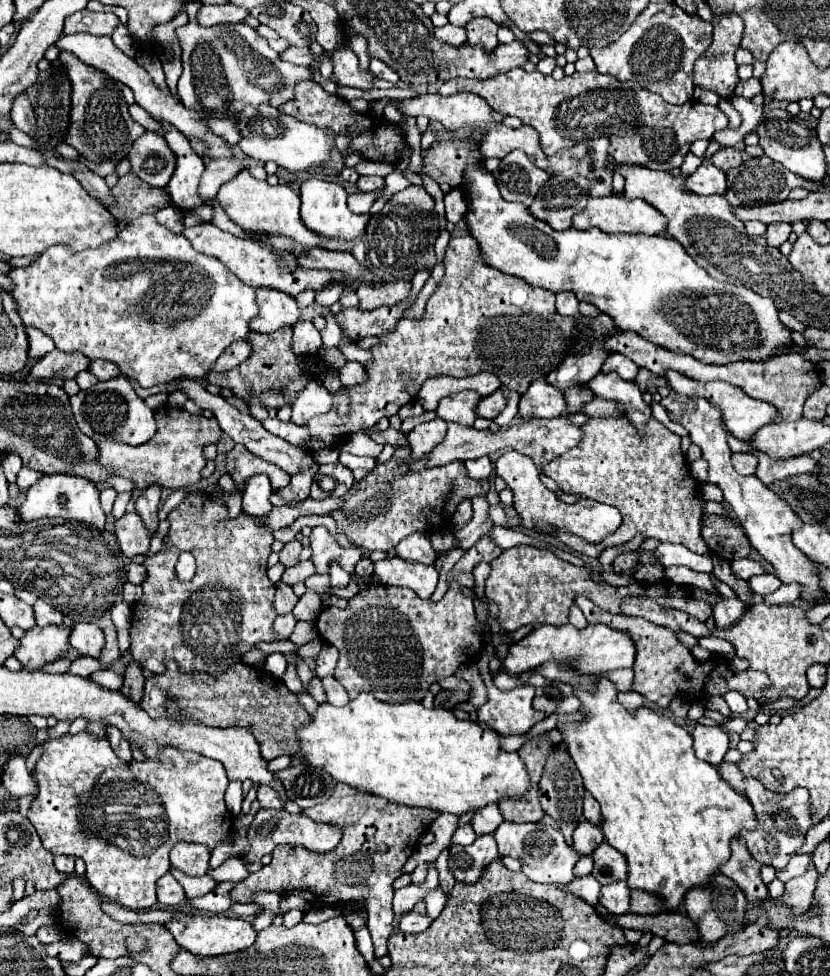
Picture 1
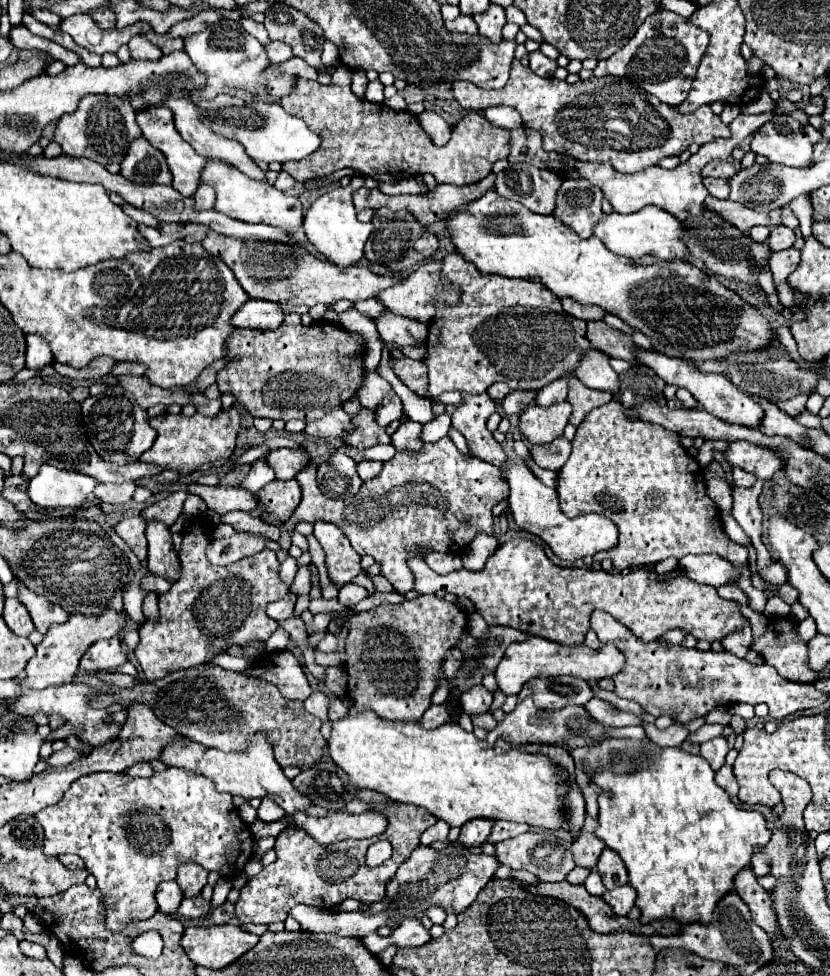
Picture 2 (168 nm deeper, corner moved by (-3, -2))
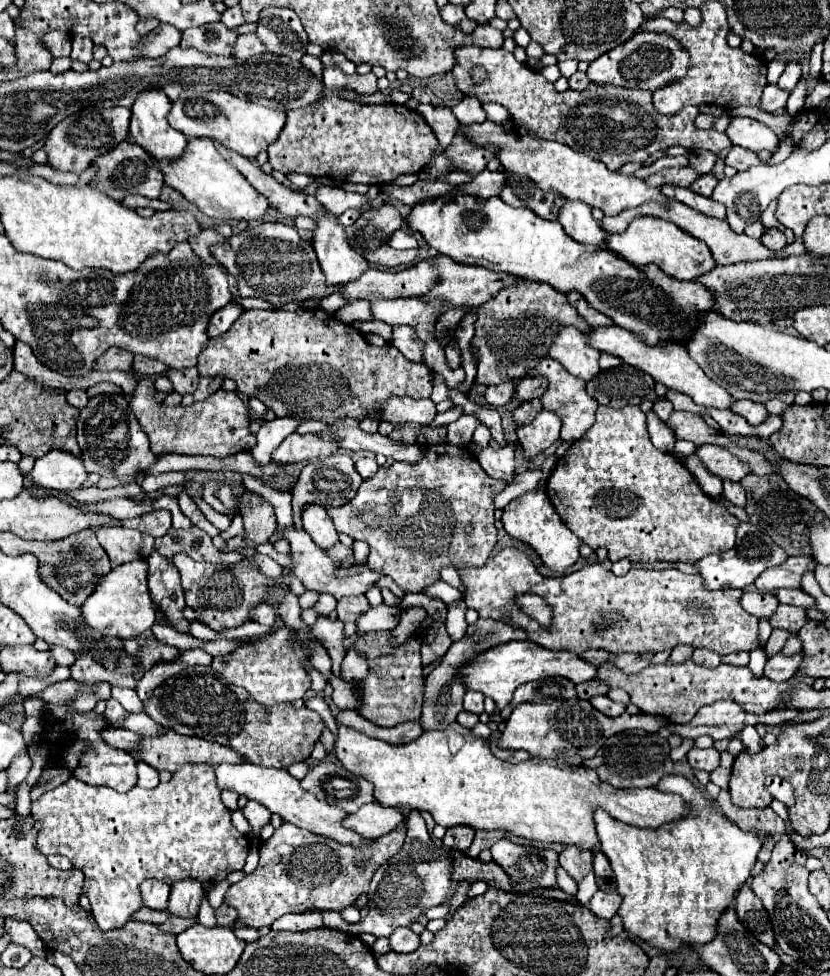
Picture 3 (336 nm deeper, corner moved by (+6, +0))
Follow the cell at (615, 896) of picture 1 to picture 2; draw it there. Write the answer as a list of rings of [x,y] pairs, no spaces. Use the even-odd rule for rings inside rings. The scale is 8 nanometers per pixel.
[[[626,884],[626,886],[604,892],[602,898],[606,904],[610,904],[610,908],[612,908],[612,912],[616,912],[616,916],[626,916],[630,912],[630,908],[634,906],[636,892],[630,884]]]

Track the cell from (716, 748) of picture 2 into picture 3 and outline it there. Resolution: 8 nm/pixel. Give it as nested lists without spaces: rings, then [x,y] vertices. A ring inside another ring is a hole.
[[[693,746],[687,752],[687,760],[697,770],[713,772],[719,766],[719,752],[715,748],[697,748],[697,746]]]

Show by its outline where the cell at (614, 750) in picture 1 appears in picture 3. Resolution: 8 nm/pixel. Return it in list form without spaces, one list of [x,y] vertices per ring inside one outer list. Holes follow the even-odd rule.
[[[673,772],[663,776],[655,784],[655,788],[669,794],[679,794],[687,804],[685,816],[651,830],[623,824],[599,808],[595,810],[595,824],[601,852],[609,858],[617,880],[617,892],[623,896],[619,916],[623,918],[625,930],[665,952],[671,952],[683,944],[707,944],[713,940],[717,918],[725,908],[733,904],[735,892],[749,878],[749,872],[755,866],[757,854],[763,844],[763,836],[757,828],[743,832],[737,824],[721,814],[721,810],[703,794],[697,784],[687,780],[683,774]]]

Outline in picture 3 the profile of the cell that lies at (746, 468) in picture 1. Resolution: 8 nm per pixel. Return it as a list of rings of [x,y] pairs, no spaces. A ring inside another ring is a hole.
[[[723,482],[723,496],[729,498],[735,506],[745,506],[745,490],[739,482]]]

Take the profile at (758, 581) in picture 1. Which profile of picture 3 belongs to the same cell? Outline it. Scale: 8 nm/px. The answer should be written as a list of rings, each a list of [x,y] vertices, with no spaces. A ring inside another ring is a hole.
[[[777,590],[775,596],[781,604],[791,604],[791,606],[801,606],[801,608],[813,606],[813,598],[803,590]]]

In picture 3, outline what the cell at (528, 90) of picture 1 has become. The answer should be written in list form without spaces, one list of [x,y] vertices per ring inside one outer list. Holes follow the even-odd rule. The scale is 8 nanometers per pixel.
[[[463,46],[455,50],[455,58],[457,66],[453,68],[453,78],[459,92],[463,92],[465,96],[475,96],[481,104],[497,102],[505,106],[511,114],[517,134],[567,144],[573,150],[579,150],[581,154],[603,162],[609,170],[619,170],[627,162],[645,162],[657,150],[667,150],[671,146],[683,146],[687,150],[705,148],[715,154],[733,146],[725,132],[717,132],[713,128],[695,128],[693,120],[699,116],[697,106],[685,106],[673,116],[663,116],[653,108],[651,92],[647,90],[603,86],[591,82],[581,92],[557,92],[553,84],[541,76],[541,72],[517,62],[513,52],[505,48],[491,50],[479,46]],[[477,64],[481,64],[489,72],[489,78],[481,84],[473,84],[469,74],[471,68]]]

